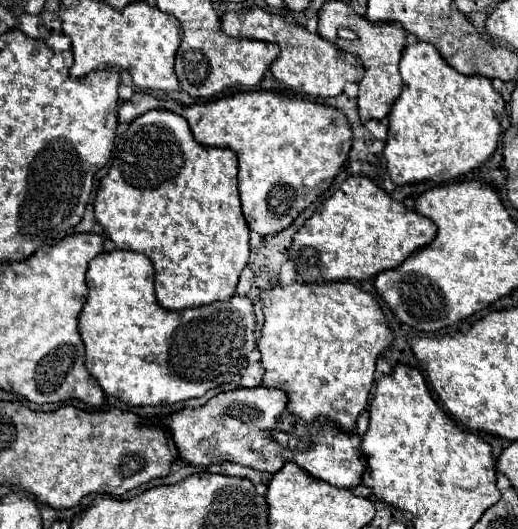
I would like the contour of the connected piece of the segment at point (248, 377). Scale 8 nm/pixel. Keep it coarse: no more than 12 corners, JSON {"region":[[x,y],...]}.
{"region":[[261,363],[247,365],[241,377],[241,387],[261,385]]}

